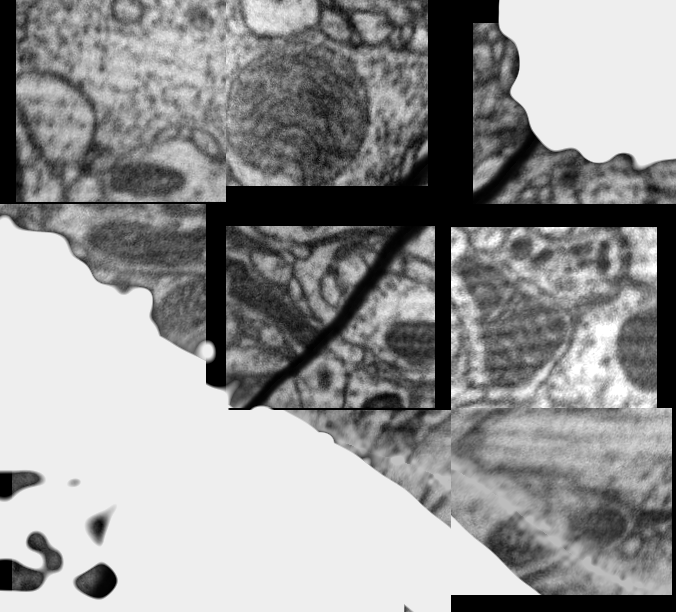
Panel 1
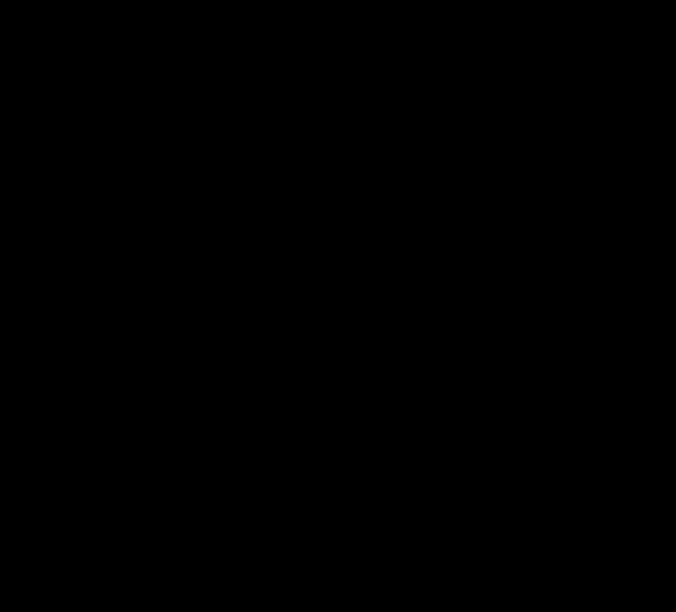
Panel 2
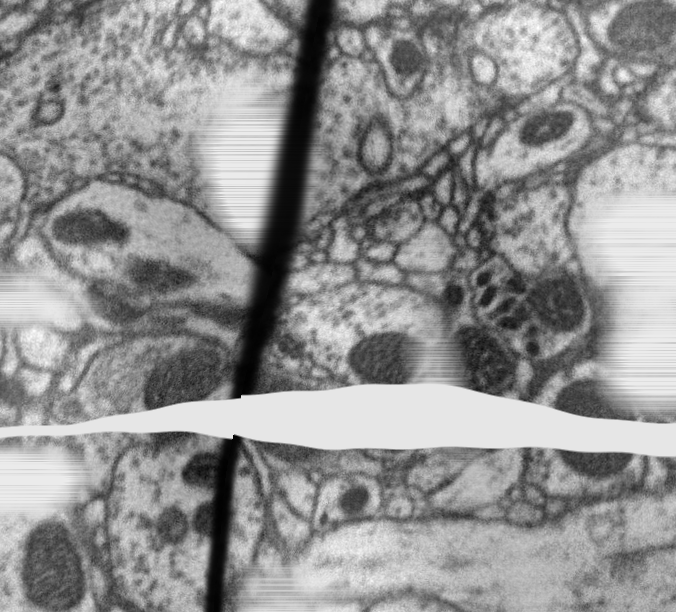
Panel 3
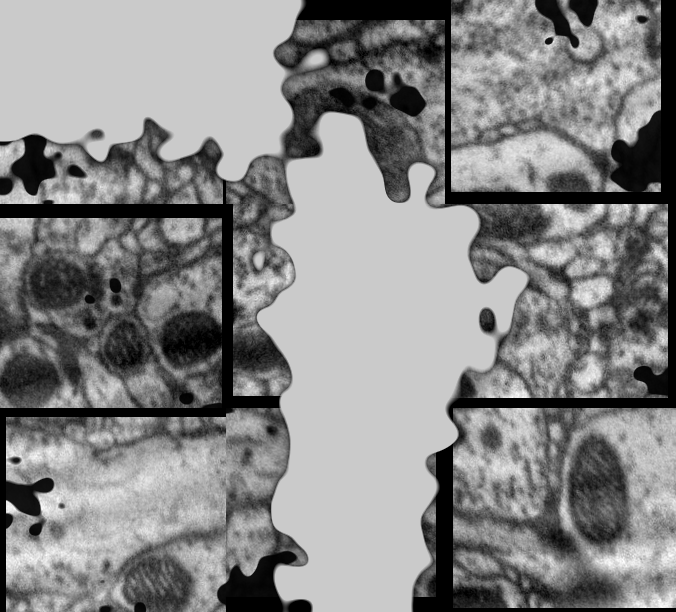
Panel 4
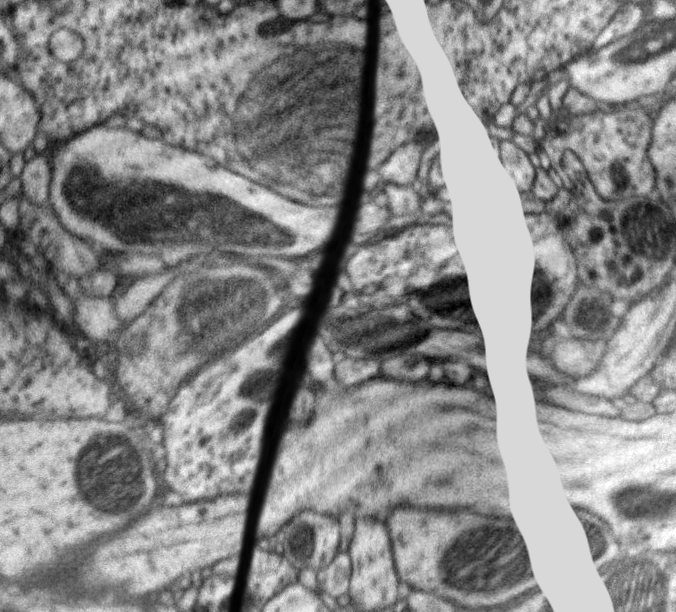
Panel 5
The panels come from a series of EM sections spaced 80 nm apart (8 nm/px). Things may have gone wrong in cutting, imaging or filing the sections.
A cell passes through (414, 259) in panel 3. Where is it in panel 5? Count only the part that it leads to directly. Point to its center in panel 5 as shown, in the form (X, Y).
(519, 172)

